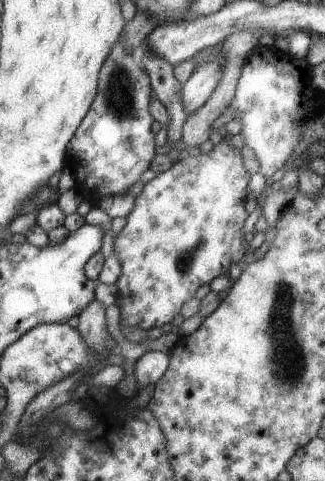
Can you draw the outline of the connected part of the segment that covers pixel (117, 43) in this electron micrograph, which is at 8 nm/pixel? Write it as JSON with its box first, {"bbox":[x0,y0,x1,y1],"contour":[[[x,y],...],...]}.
{"bbox":[64,37,155,198],"contour":[[[118,37],[110,47],[97,74],[96,94],[84,115],[74,136],[70,139],[70,156],[64,161],[70,169],[76,188],[84,198],[92,189],[97,189],[96,196],[102,197],[104,193],[109,196],[126,194],[126,191],[139,179],[139,176],[149,167],[155,155],[154,135],[151,125],[154,119],[150,116],[149,105],[153,100],[153,90],[148,75],[138,67],[131,51],[122,47],[122,39]]]}

